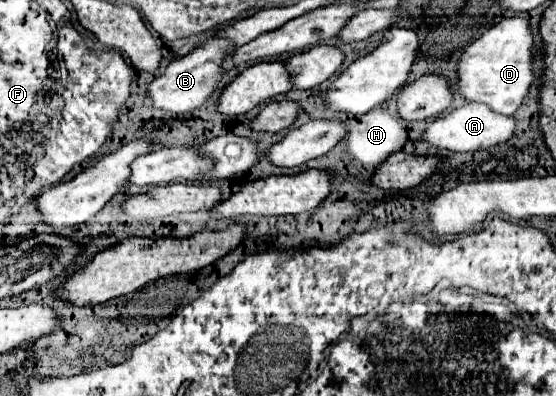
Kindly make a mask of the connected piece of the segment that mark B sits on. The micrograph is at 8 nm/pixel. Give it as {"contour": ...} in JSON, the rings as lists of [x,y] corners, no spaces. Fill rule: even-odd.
{"contour":[[[212,37],[206,45],[194,49],[192,53],[172,59],[170,65],[166,67],[166,71],[162,75],[158,75],[148,85],[148,93],[152,97],[154,107],[166,109],[166,111],[172,111],[172,113],[188,113],[192,109],[202,107],[216,93],[218,85],[228,75],[228,71],[222,67],[222,63],[224,63],[226,57],[232,57],[232,53],[236,49],[238,49],[238,45],[234,45],[230,39]]]}

